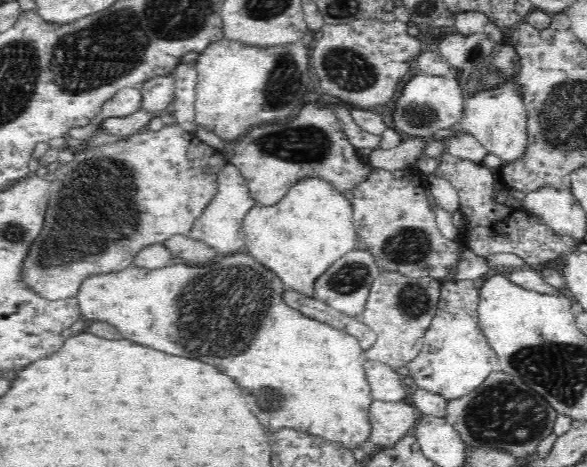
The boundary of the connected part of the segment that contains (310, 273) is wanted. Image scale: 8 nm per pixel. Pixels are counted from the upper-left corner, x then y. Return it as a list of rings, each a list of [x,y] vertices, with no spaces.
[[[318,176],[298,178],[276,203],[272,205],[254,205],[243,215],[241,226],[245,233],[244,250],[258,262],[272,270],[287,288],[313,296],[312,282],[343,254],[356,248],[359,239],[356,237],[353,224],[353,209],[348,196]]]

